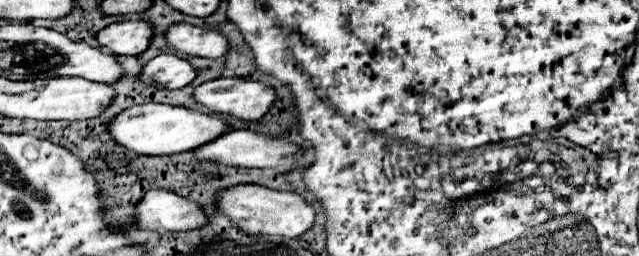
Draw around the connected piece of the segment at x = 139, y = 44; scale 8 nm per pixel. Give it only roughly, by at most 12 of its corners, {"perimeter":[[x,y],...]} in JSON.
{"perimeter":[[117,22],[97,32],[113,54],[141,54],[153,36],[147,22]]}

